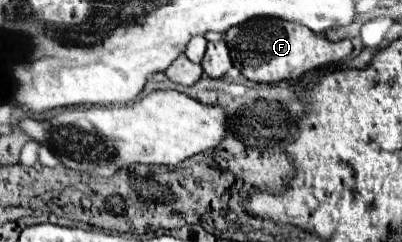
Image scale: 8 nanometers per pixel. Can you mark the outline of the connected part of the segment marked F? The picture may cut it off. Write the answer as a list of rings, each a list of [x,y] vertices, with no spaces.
[[[254,18],[244,22],[242,26],[234,26],[226,32],[224,40],[228,42],[230,56],[234,64],[240,62],[242,74],[252,82],[280,82],[280,80],[292,80],[300,74],[334,64],[344,60],[352,52],[350,40],[330,42],[324,36],[314,34],[310,28],[304,28],[302,24],[284,22],[278,18]]]

